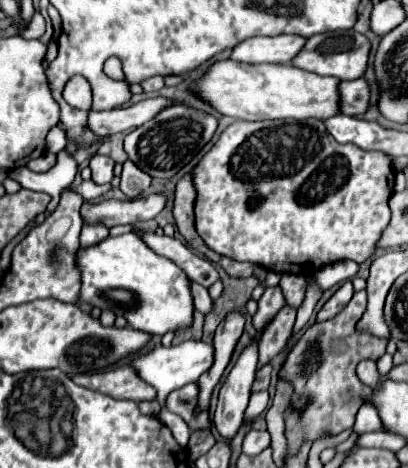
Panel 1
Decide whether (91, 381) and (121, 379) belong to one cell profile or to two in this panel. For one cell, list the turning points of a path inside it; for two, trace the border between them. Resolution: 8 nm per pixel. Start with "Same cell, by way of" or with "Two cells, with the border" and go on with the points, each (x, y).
Same cell, by way of (106, 380)

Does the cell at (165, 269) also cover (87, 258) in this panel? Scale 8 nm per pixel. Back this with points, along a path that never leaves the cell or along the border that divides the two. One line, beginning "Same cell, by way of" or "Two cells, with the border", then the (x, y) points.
Same cell, by way of (164, 270)

